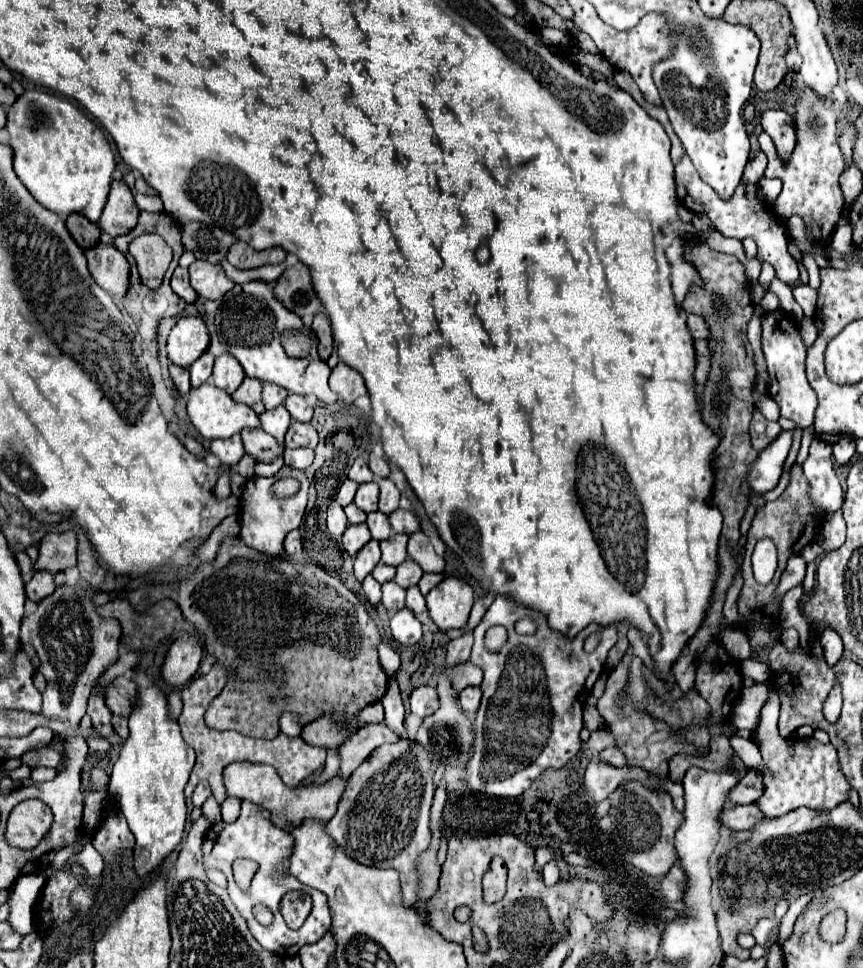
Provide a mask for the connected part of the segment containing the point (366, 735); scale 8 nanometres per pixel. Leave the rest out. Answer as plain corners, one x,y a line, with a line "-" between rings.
378,723
378,725
364,725
360,727
360,731
356,731
350,739
346,739
340,745
340,777
350,777
352,771
380,745
384,743
396,743
396,739
400,739
388,725

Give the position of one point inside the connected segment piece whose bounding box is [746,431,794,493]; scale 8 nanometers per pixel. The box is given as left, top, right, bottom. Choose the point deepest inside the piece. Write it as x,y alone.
764,473

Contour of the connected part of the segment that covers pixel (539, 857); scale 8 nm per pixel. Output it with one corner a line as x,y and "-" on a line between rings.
538,847
536,849
536,869
542,873
544,865
554,859
554,851
550,847

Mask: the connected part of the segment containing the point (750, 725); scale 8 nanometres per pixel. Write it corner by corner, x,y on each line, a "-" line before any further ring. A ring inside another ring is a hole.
763,683
751,687
744,687
738,703
732,711
732,721
738,729
754,729
760,719
760,709
768,699
768,688

